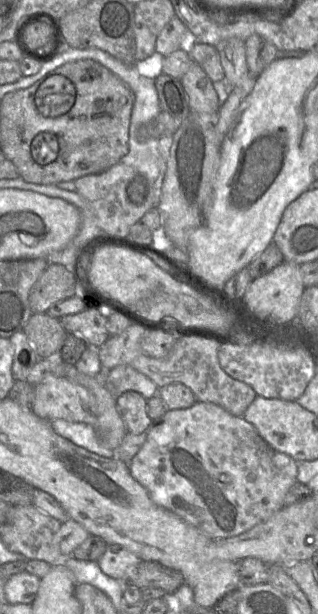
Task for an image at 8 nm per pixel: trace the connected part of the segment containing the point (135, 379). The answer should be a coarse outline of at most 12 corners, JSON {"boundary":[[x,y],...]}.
{"boundary":[[130,365],[106,371],[104,385],[116,399],[135,391],[149,400],[159,391]]}

